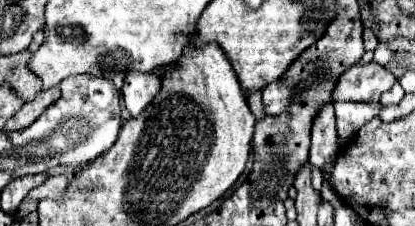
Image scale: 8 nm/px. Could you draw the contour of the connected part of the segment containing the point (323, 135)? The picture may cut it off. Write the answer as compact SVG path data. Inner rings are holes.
M329 102L323 104L315 114L311 126L309 162L321 168L323 176L327 176L331 172L331 166L335 164L337 152L339 152L339 144L337 144L337 130L335 130L335 112L333 112L333 104Z

